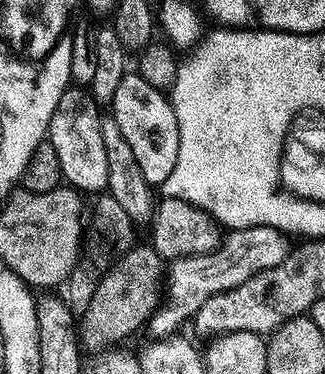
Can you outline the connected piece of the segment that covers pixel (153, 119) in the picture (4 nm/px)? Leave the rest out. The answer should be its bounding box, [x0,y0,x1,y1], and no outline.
[112,71,180,186]

